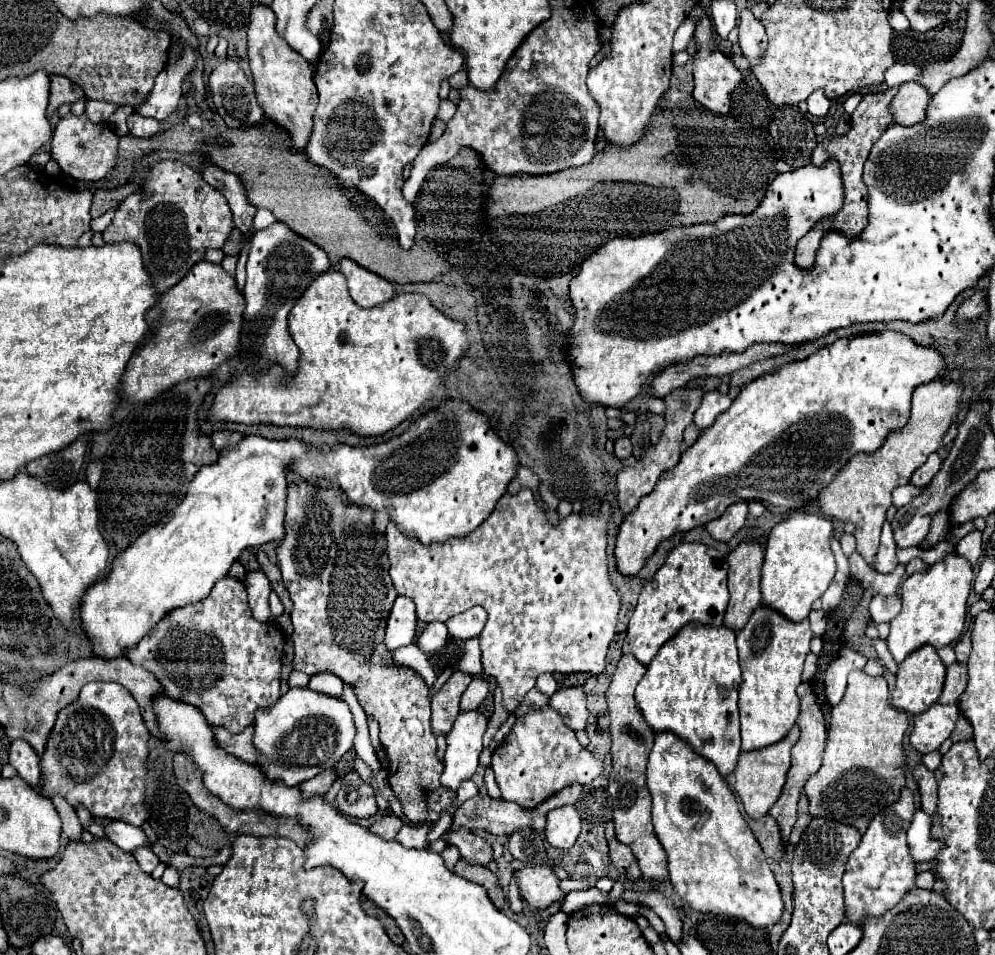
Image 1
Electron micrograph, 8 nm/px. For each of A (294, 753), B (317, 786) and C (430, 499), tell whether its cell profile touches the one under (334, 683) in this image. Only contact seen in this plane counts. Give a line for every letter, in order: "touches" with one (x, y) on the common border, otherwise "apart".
A: touches (324, 693)
B: apart
C: apart

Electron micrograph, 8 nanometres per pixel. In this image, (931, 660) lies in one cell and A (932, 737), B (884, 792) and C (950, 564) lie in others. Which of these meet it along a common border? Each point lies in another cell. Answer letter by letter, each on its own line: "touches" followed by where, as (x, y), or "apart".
A: touches (926, 709)
B: touches (894, 705)
C: touches (916, 649)

